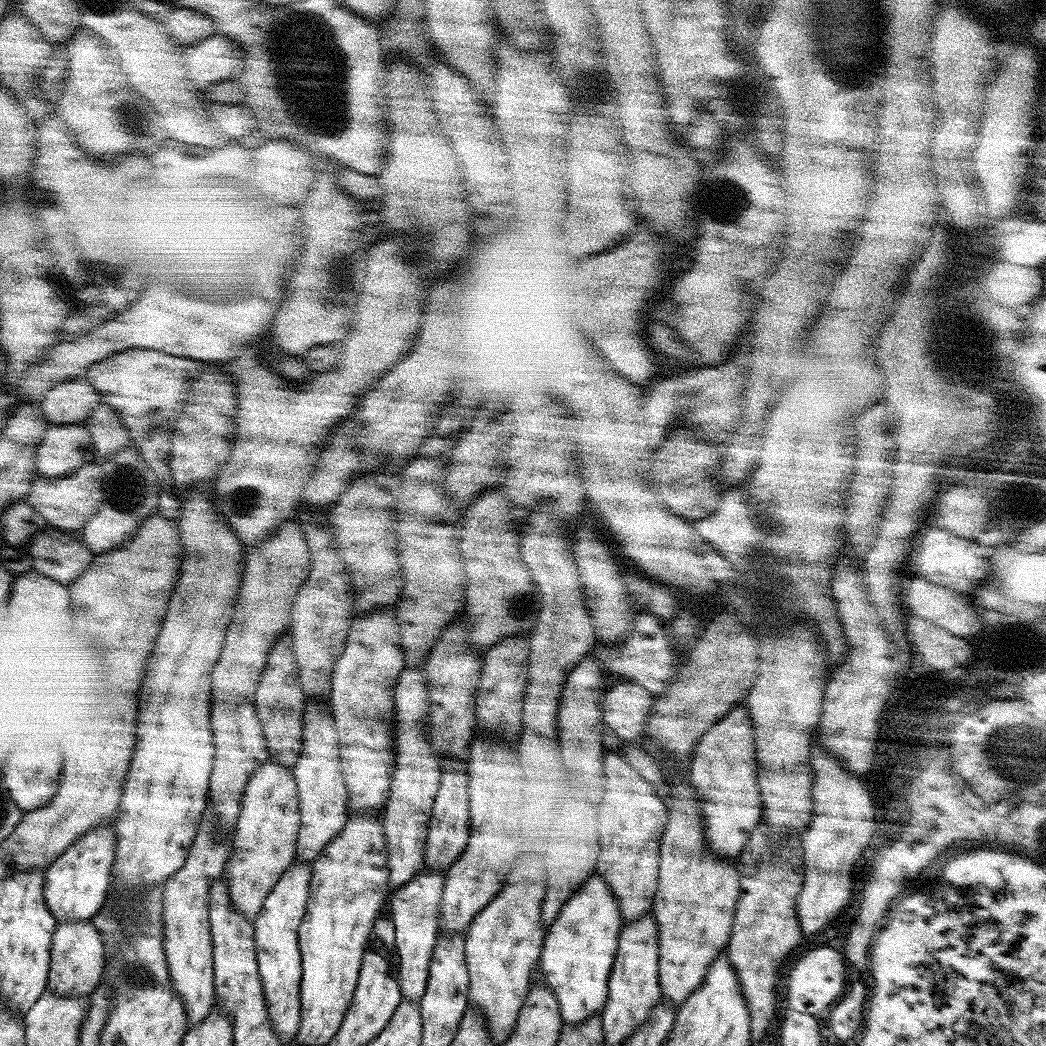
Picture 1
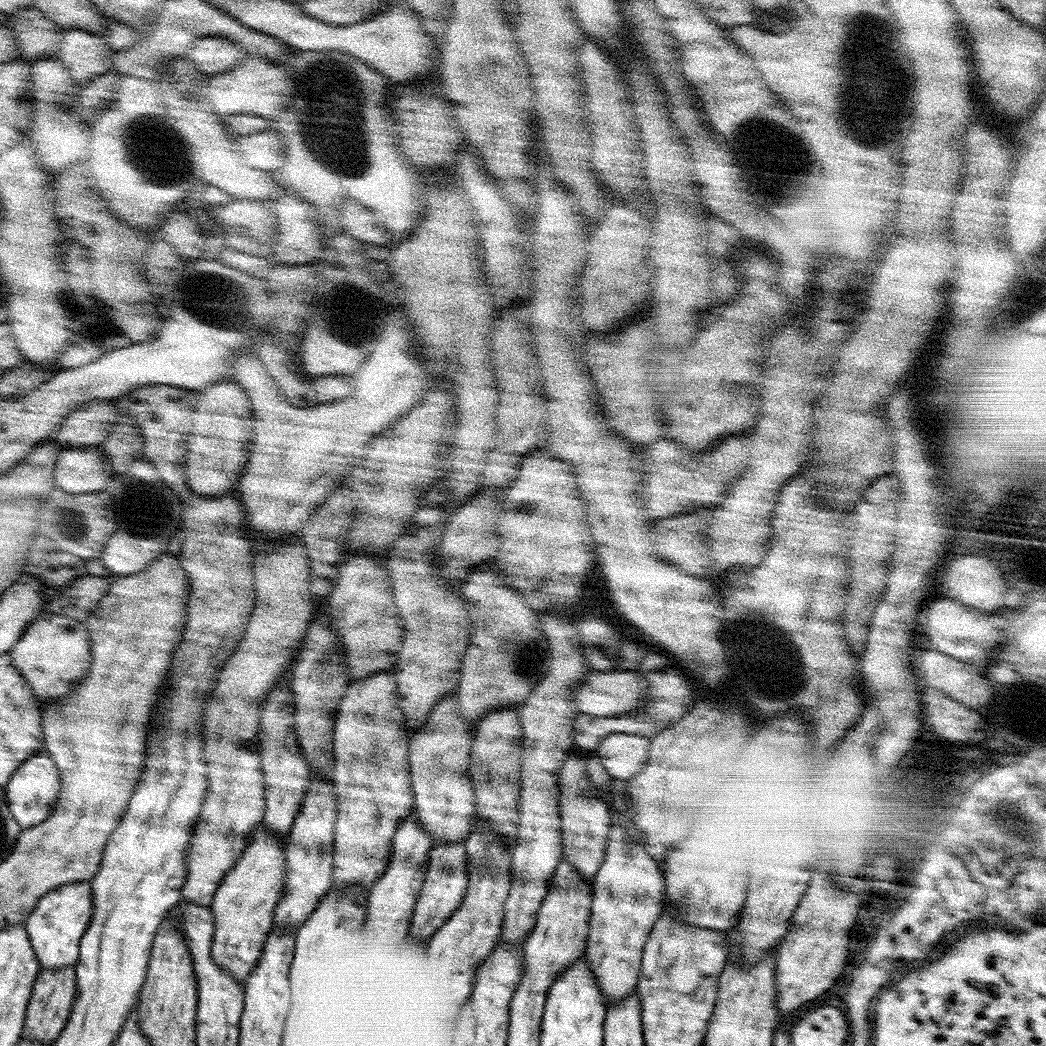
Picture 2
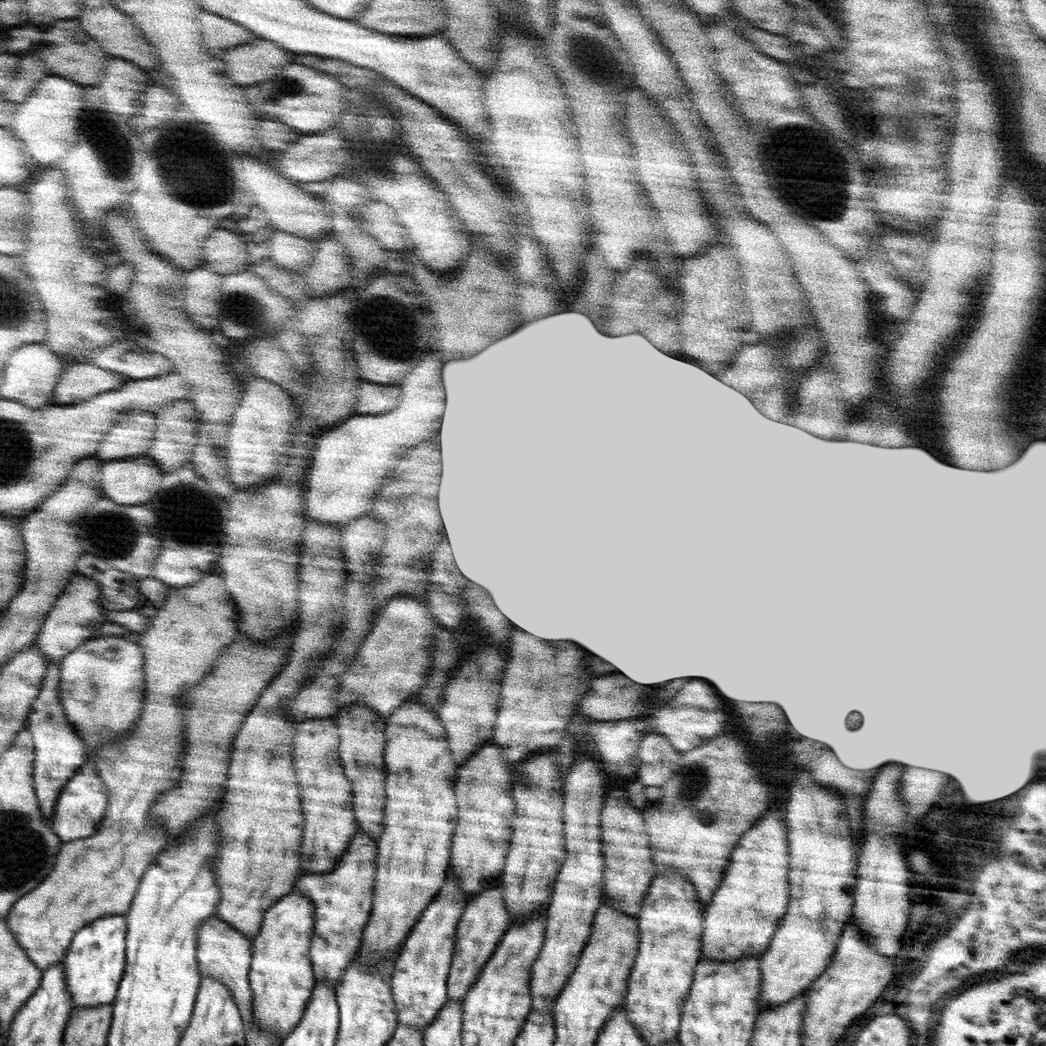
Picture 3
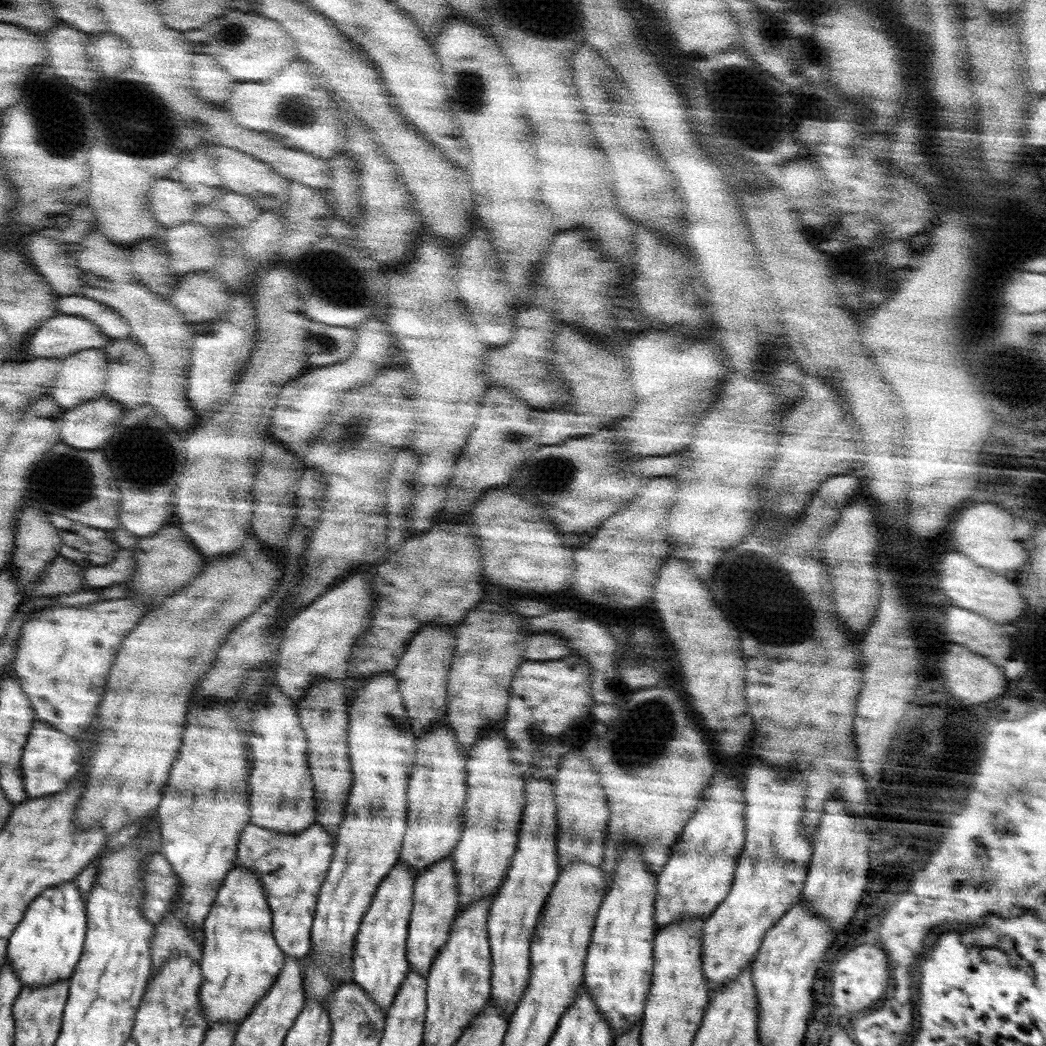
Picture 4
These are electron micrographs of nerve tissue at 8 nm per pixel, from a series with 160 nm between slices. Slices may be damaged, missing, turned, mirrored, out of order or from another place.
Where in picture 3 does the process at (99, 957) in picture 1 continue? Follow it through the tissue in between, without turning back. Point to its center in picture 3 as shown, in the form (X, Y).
(90, 1032)

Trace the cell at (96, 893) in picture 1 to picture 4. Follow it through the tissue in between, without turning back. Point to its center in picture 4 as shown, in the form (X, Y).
(50, 943)

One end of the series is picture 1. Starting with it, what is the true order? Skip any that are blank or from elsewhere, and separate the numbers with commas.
1, 2, 3, 4

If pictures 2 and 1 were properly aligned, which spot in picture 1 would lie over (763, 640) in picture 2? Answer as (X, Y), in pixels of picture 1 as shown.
(760, 585)

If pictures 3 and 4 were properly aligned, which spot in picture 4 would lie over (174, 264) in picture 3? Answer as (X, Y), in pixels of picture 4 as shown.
(119, 216)

